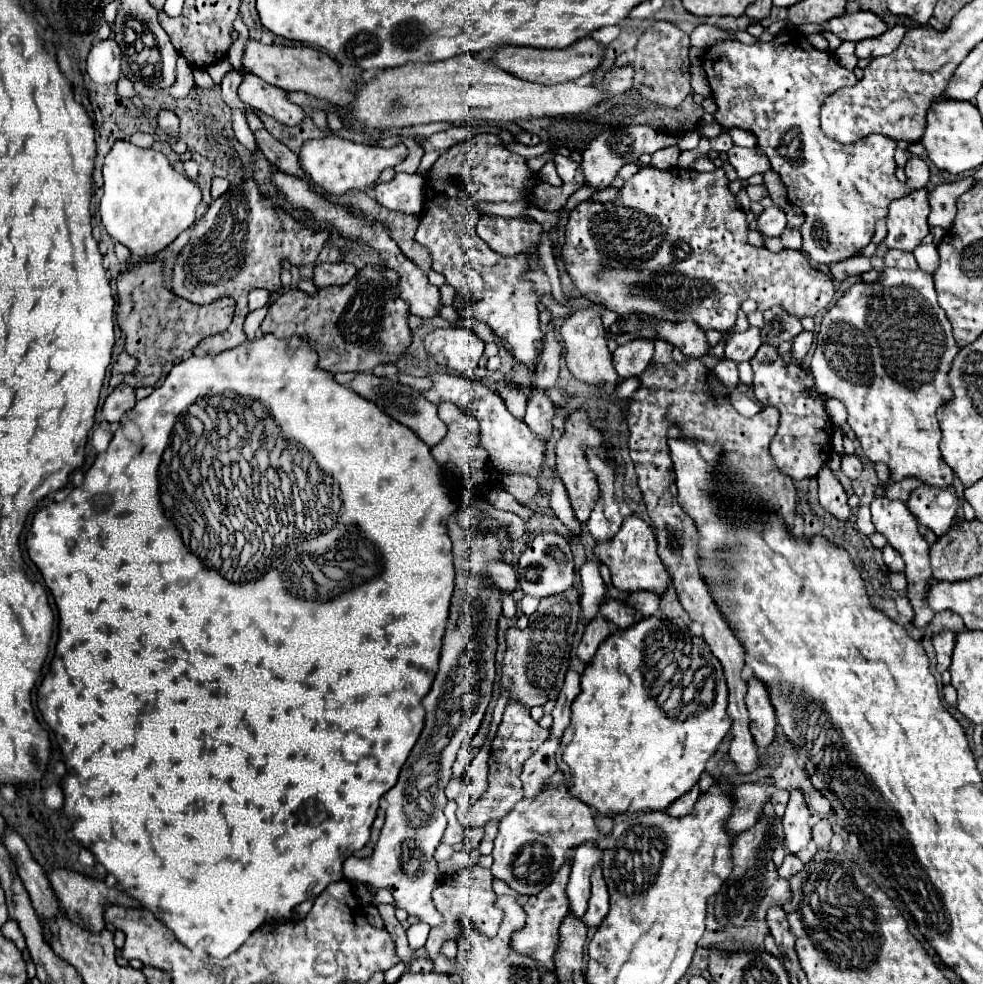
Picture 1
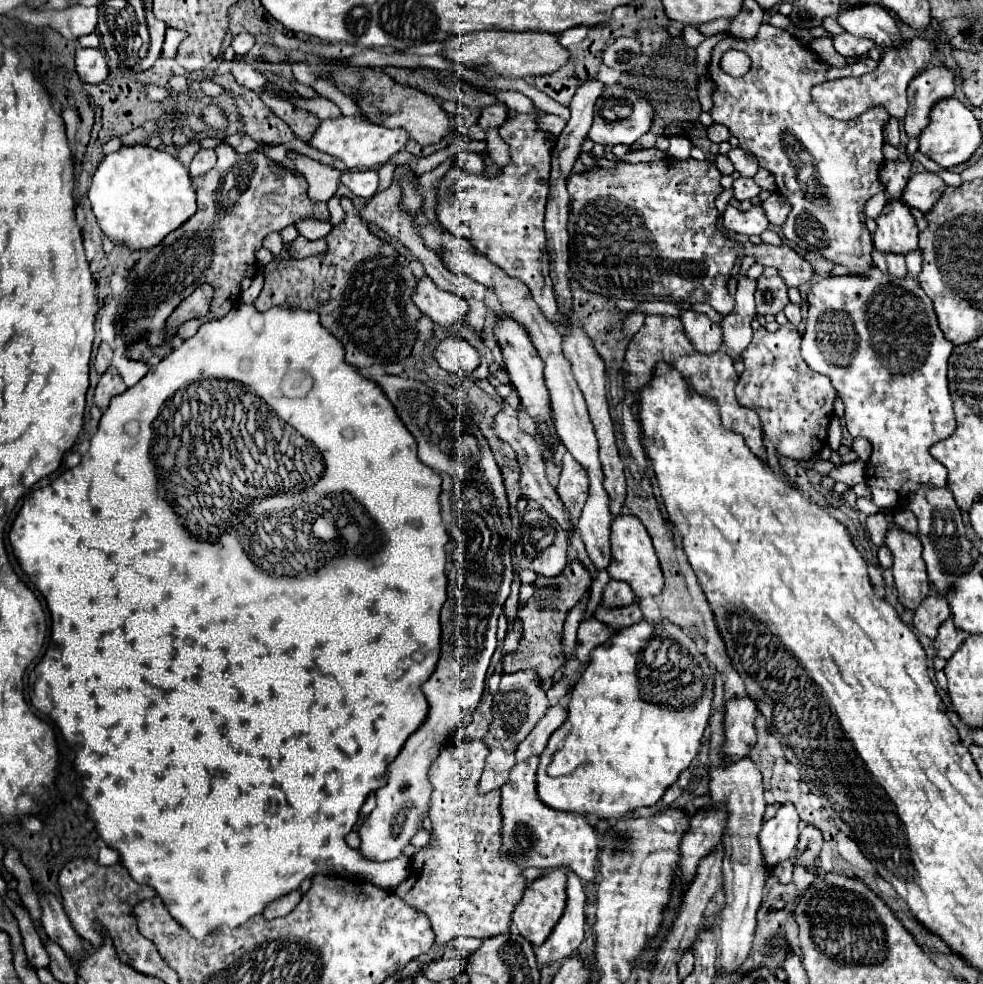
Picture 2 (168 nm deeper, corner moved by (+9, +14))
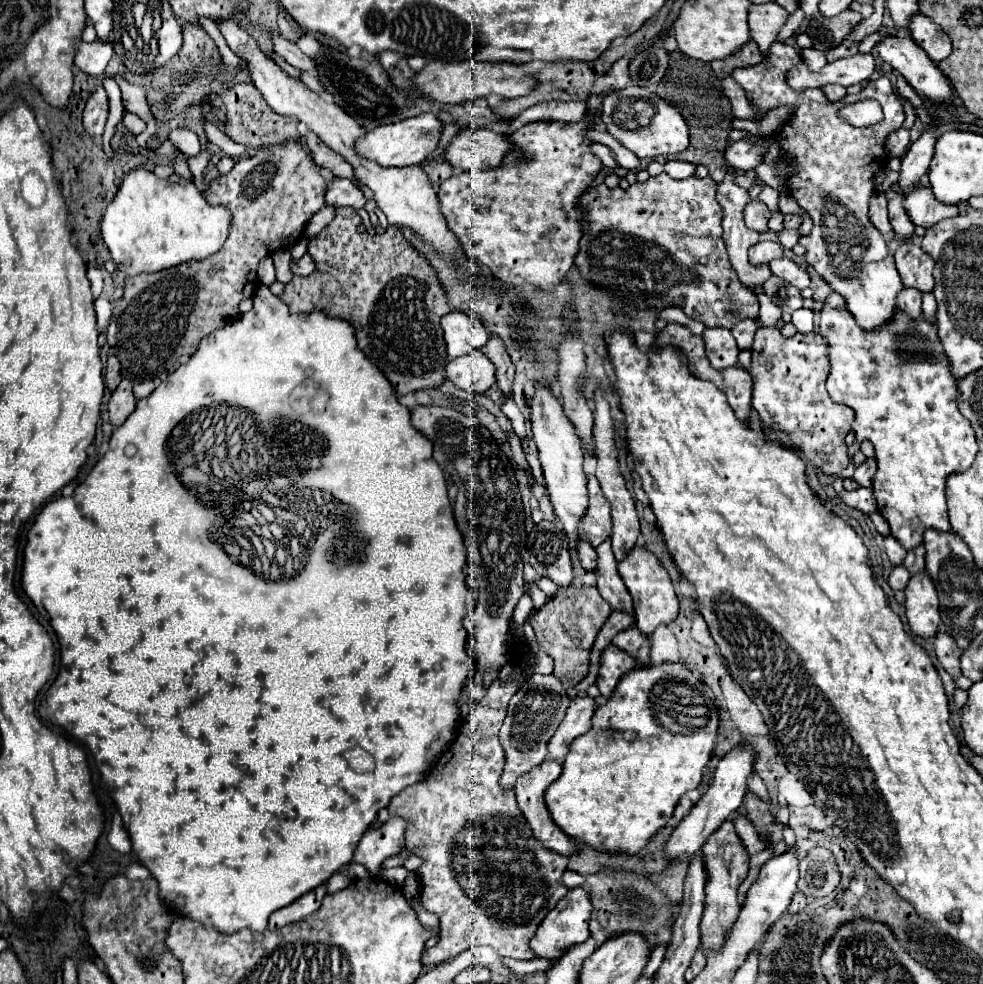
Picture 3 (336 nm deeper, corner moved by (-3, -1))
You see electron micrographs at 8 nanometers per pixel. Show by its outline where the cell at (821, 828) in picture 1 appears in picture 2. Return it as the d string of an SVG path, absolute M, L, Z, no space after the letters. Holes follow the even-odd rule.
M804 825L802 831L800 831L794 865L804 867L804 869L816 869L820 849L822 849L822 833L820 833L820 829L816 829L812 825Z

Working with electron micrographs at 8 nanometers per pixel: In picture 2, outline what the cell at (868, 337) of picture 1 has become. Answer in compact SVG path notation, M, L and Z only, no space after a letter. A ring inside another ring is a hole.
M874 267L872 273L864 275L864 277L826 277L826 279L820 279L820 281L812 283L812 287L808 291L808 319L806 319L806 331L802 335L802 357L804 357L804 361L808 363L810 369L830 377L834 389L838 391L838 395L840 395L840 399L844 401L844 407L846 407L844 421L846 421L848 433L852 437L866 437L872 443L872 455L866 463L866 485L870 487L872 501L880 509L892 509L892 511L902 509L902 505L900 505L902 497L908 497L920 485L934 485L934 487L946 485L946 469L944 469L944 465L940 465L930 455L930 447L938 441L952 437L952 433L956 431L956 419L954 419L952 399L950 399L948 381L946 381L946 365L948 365L948 357L950 357L952 349L954 349L954 345L944 339L944 335L938 327L938 319L936 319L930 297L926 297L926 293L920 289L918 281L912 279L912 277L894 279L894 277L884 275L880 269Z

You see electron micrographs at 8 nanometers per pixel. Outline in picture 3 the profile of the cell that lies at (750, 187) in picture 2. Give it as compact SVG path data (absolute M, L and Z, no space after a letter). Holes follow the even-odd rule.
M752 200L744 208L744 222L750 230L756 232L768 232L768 218L770 218L770 208L764 202Z

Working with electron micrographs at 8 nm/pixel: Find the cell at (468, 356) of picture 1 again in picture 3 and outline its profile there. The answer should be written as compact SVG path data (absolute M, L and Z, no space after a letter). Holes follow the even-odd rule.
M470 352L446 364L446 378L466 392L486 392L494 382L494 364L480 352Z

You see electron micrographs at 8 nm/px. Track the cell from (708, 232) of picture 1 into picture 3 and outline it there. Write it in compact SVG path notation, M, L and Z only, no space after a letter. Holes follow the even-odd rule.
M666 172L648 178L646 182L634 182L630 184L628 190L622 188L608 188L604 184L588 188L582 198L580 198L580 226L582 226L582 240L580 240L580 250L574 258L574 264L578 268L578 272L582 274L582 278L586 278L594 288L602 290L606 296L610 296L614 302L622 304L624 308L634 308L634 310L660 310L662 306L678 306L682 308L682 312L688 318L694 318L702 324L706 324L708 328L732 328L732 324L738 324L744 318L756 318L758 316L758 300L754 296L752 290L748 290L744 284L740 284L740 280L736 278L736 272L732 270L728 256L726 256L726 246L722 240L722 212L720 212L720 204L716 202L716 182L706 176L706 178L698 178L698 176L690 176L686 180L672 180Z

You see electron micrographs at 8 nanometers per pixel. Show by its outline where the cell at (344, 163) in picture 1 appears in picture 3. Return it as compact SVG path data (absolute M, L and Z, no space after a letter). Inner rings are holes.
M420 114L408 120L400 120L394 124L386 124L386 126L378 126L374 130L370 130L366 136L362 136L360 140L356 140L354 150L368 160L378 162L380 166L394 166L394 168L404 168L404 166L412 166L412 164L420 164L424 162L438 146L438 138L440 138L440 130L442 124L434 114Z

